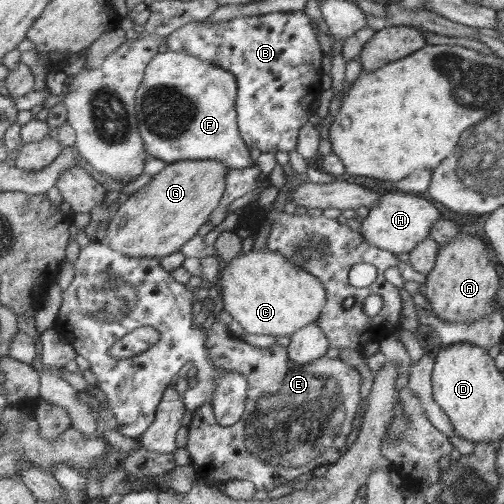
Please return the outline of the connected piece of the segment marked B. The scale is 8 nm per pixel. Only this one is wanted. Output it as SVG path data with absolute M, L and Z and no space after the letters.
M300 10L270 12L257 16L240 16L217 22L191 21L168 36L168 50L186 52L229 70L237 81L237 127L245 146L257 149L261 154L293 152L297 146L299 128L308 121L311 104L326 85L320 60L322 51L315 39L315 31L309 25L309 17Z

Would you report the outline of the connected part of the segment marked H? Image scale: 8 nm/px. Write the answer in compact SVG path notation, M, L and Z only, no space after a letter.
M385 193L376 200L374 205L362 213L358 234L369 245L380 250L387 250L396 256L400 253L411 252L417 246L417 242L429 238L429 229L439 217L441 217L441 213L435 208L435 204L429 203L415 194Z

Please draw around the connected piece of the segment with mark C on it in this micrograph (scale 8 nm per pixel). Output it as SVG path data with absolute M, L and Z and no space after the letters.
M267 248L249 250L245 254L237 254L220 269L216 285L220 288L223 309L247 334L269 334L269 336L289 336L295 330L309 323L315 323L325 302L323 285L308 272L291 264L281 254L273 254Z

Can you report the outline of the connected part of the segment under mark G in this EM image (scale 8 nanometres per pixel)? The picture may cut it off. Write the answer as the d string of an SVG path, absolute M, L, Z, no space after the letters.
M186 160L169 163L144 187L120 205L110 221L101 244L131 258L171 256L196 235L197 228L207 222L212 210L224 194L227 168L216 160Z

